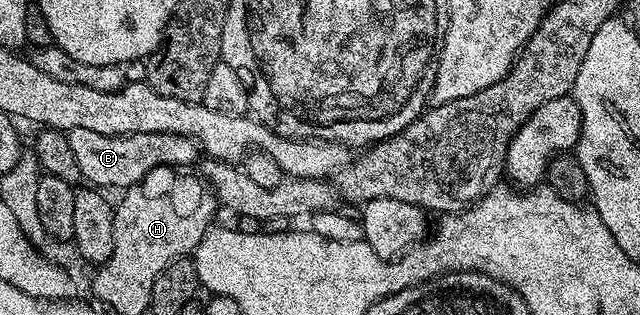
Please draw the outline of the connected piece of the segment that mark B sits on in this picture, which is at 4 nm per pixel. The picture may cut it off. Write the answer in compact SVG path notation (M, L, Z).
M87 128L68 131L71 152L79 164L79 172L86 183L94 187L107 185L133 186L147 172L160 166L189 168L198 161L199 147L192 138L167 132L139 132L138 134L100 134Z

